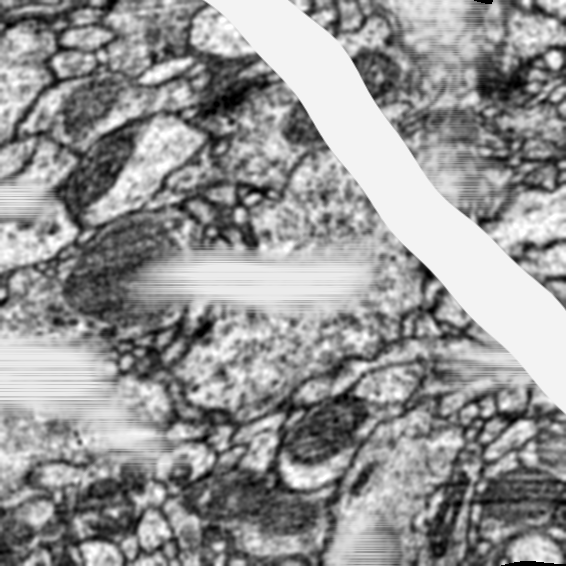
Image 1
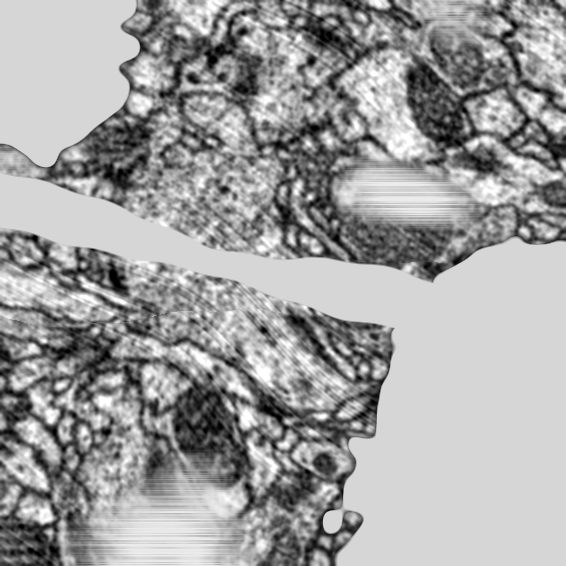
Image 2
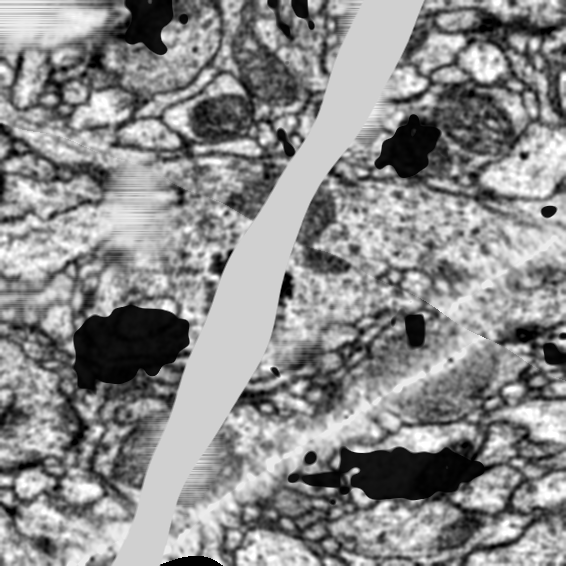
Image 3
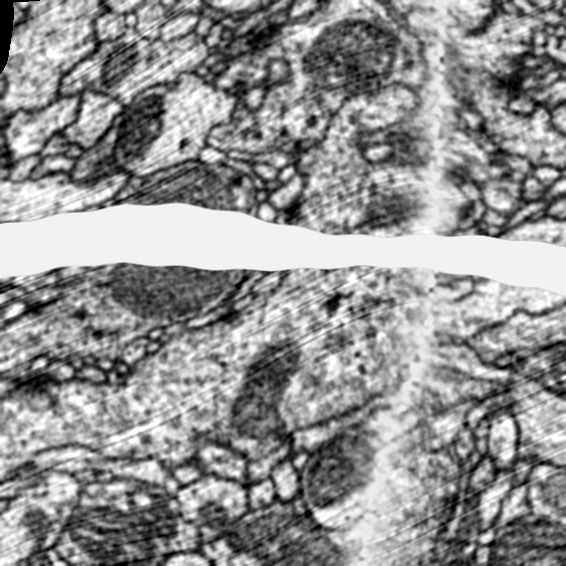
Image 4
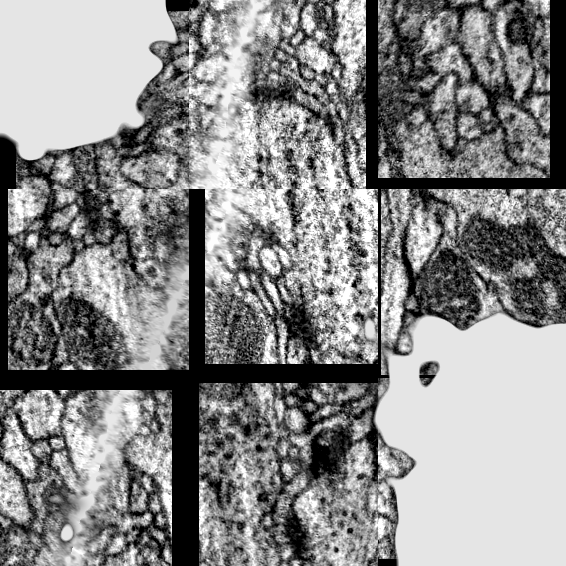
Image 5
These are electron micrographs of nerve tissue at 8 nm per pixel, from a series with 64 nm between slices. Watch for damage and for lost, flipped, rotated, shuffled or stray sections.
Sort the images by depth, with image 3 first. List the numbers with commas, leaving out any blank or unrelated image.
3, 4, 1, 2, 5

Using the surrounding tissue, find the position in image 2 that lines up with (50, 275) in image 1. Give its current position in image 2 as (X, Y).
(472, 217)

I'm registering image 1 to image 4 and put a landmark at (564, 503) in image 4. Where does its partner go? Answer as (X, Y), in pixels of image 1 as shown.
(564, 457)

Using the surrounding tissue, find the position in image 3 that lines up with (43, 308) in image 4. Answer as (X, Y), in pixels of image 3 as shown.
(520, 336)

